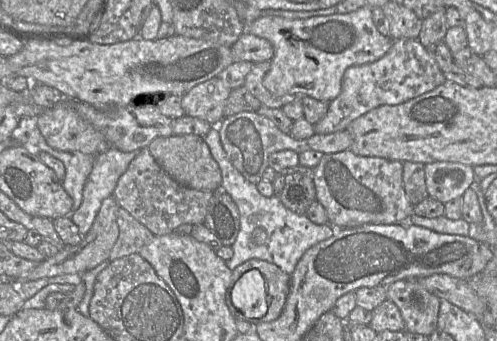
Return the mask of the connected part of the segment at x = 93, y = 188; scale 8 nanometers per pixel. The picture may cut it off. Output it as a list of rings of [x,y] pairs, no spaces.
[[[109,147],[96,155],[93,169],[83,190],[80,207],[70,214],[84,237],[91,229],[104,199],[112,196],[118,180],[126,172],[140,150],[122,152]]]

